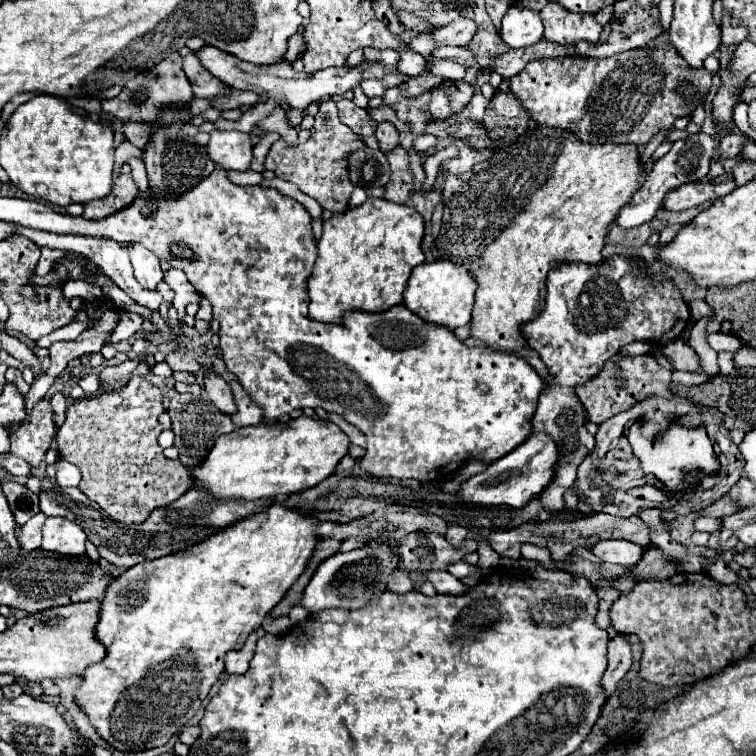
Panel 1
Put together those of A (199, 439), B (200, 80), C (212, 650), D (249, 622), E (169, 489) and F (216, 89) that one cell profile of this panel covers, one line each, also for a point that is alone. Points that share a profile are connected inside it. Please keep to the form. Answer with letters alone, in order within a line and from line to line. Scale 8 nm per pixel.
A
B F
C D
E

